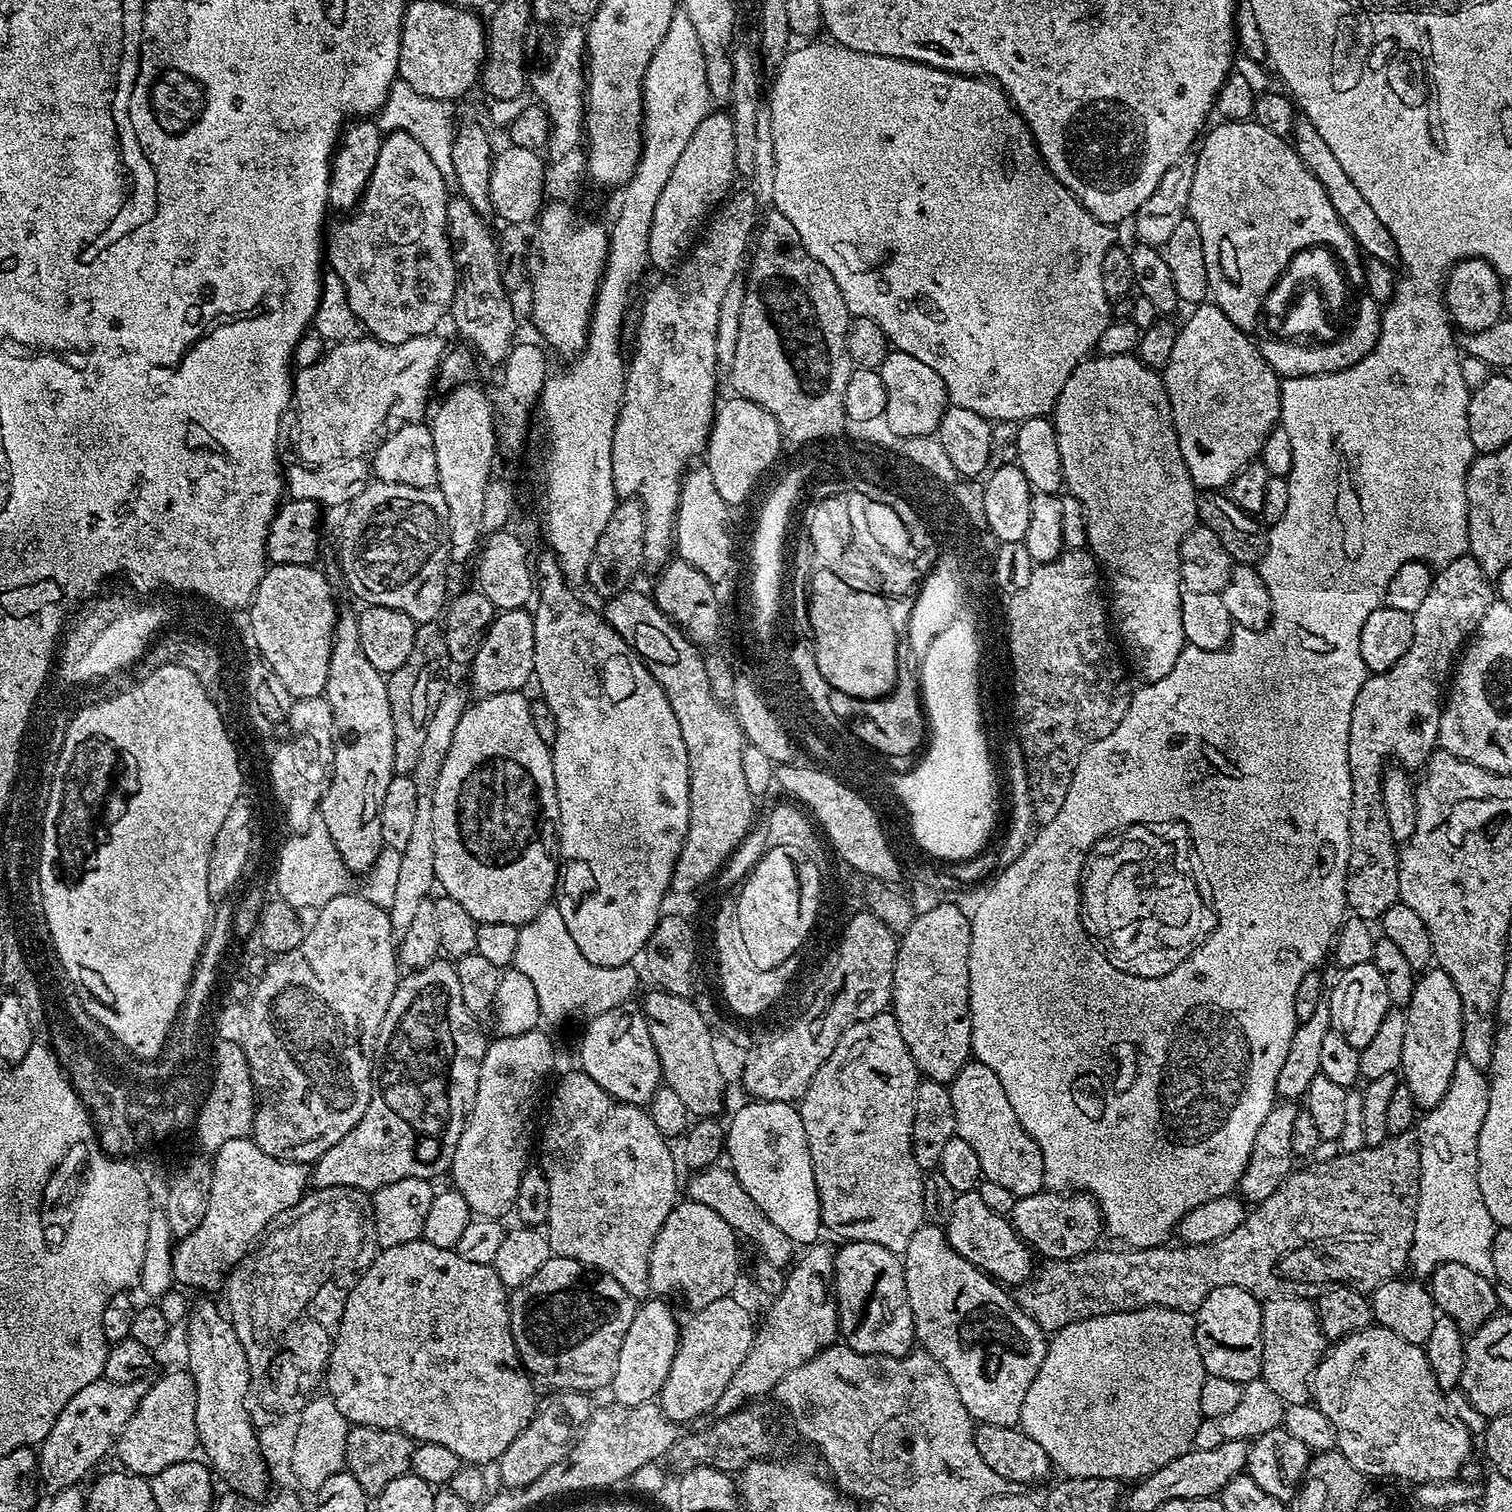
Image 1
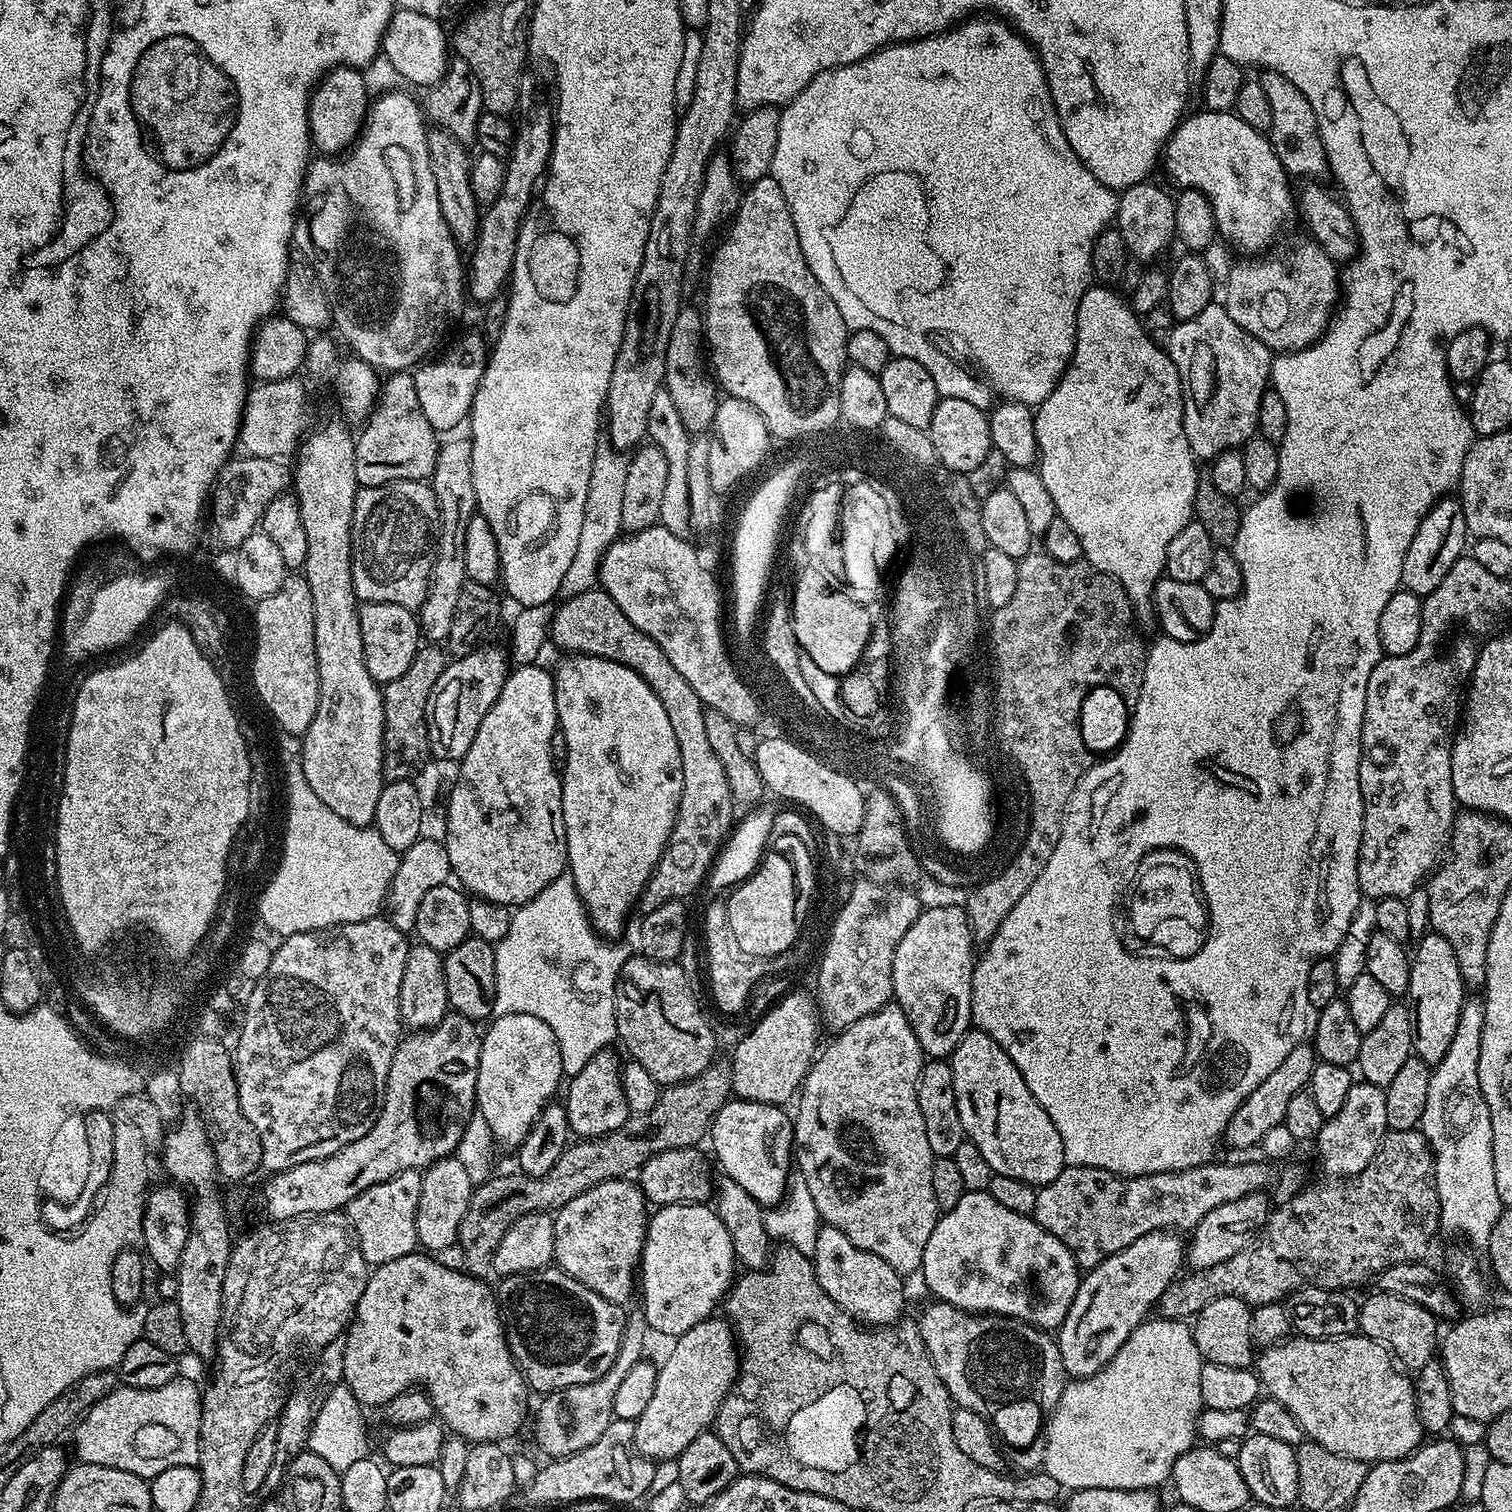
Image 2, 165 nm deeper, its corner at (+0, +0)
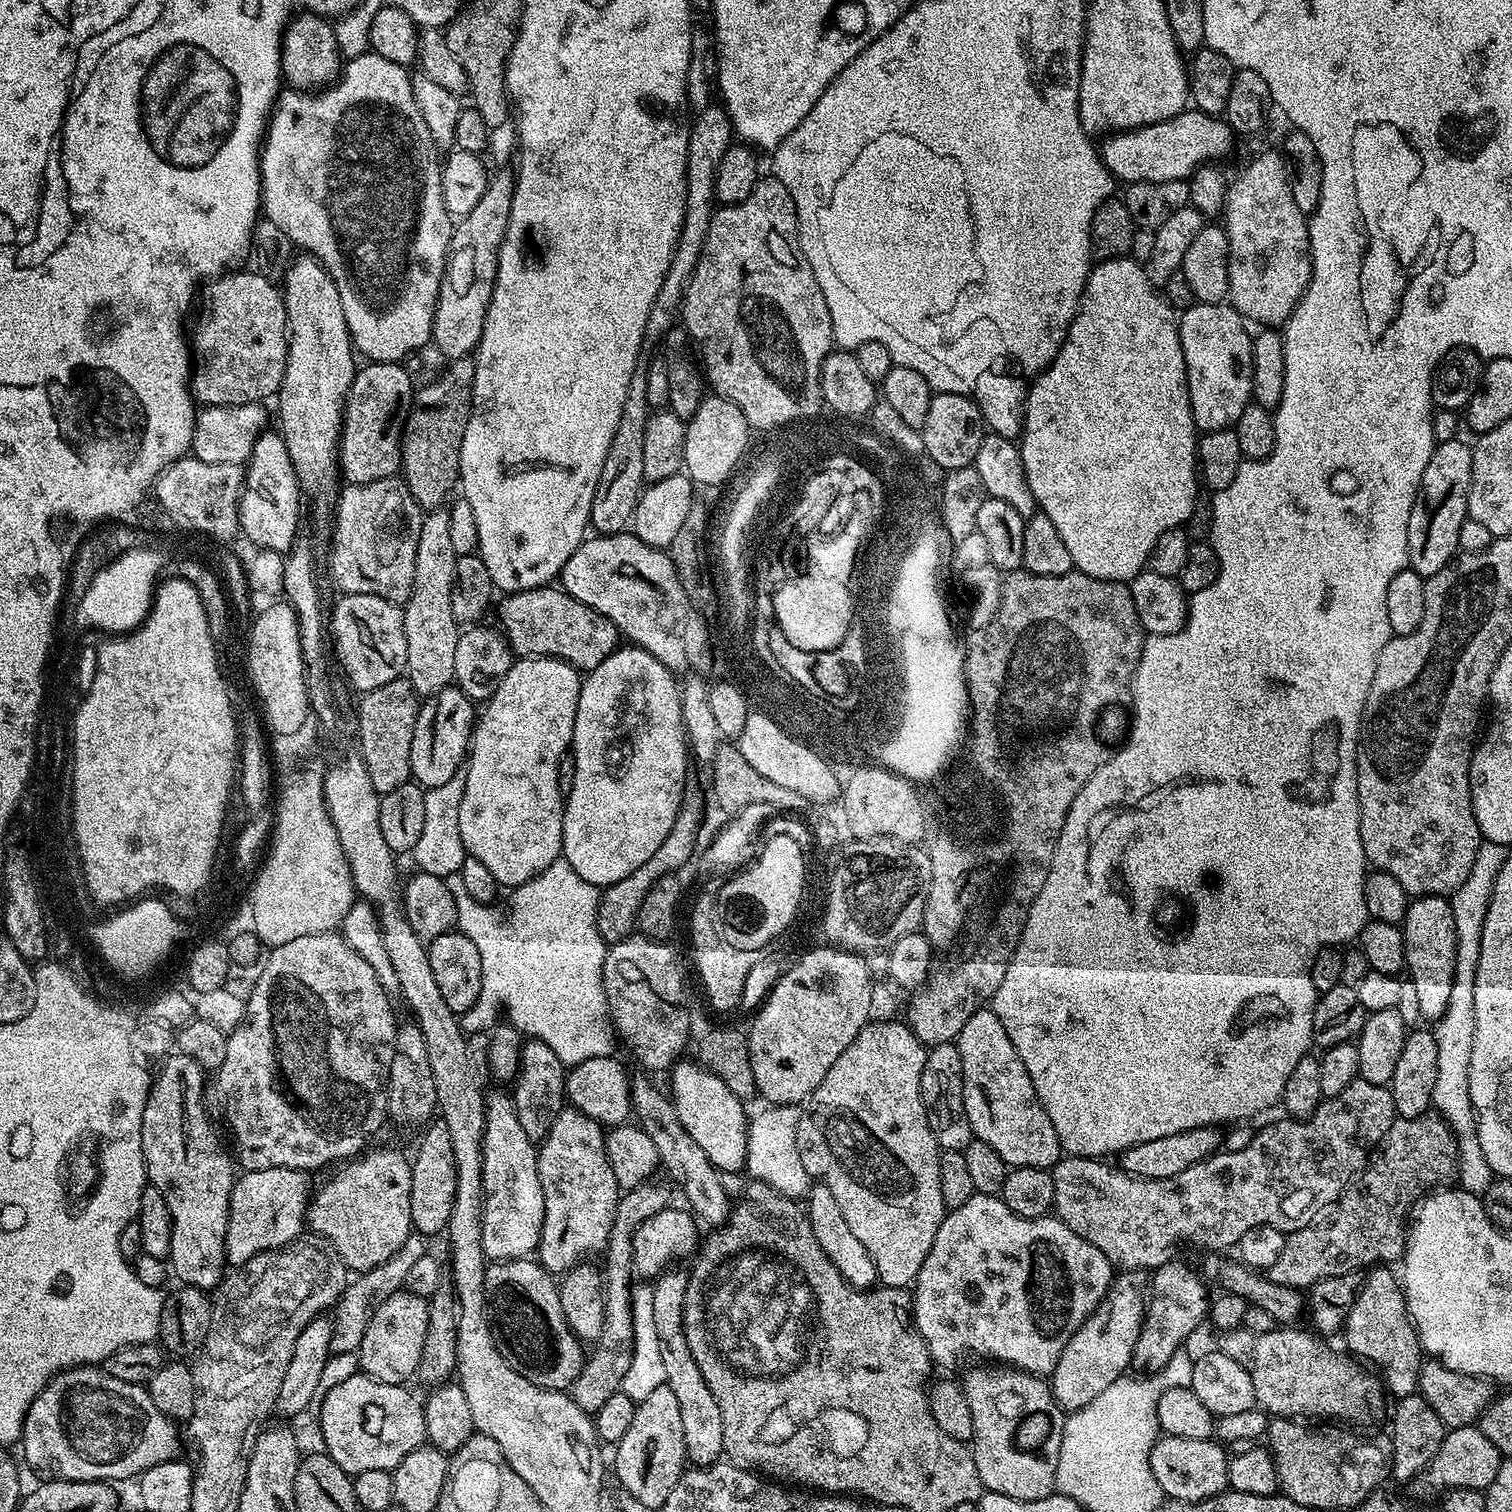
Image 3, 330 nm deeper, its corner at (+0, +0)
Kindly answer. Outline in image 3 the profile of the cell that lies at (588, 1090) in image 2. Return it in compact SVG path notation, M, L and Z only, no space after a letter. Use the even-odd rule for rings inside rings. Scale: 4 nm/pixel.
M565 1106L554 1118L554 1126L544 1140L539 1141L536 1153L538 1178L542 1182L542 1194L546 1202L546 1214L542 1226L542 1238L538 1249L538 1262L553 1274L563 1274L575 1268L585 1258L603 1253L608 1247L610 1226L614 1222L614 1210L619 1202L622 1189L614 1178L606 1154L606 1128L594 1118L579 1112L577 1108Z

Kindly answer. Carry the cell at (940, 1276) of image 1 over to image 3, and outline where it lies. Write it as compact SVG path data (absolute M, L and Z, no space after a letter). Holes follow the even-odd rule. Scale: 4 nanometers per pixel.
M1011 1366L972 1368L962 1379L964 1400L970 1406L972 1439L970 1447L974 1466L978 1466L978 1478L989 1492L1007 1494L1009 1498L1046 1498L1056 1487L1058 1458L1063 1450L1062 1434L1066 1412L1052 1396L1052 1386L1047 1379Z

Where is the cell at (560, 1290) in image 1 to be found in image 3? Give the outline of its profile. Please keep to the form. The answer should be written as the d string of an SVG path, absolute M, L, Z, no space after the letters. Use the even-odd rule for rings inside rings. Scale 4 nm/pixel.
M535 1259L502 1260L492 1262L484 1269L484 1289L488 1303L488 1321L496 1339L502 1358L522 1378L534 1382L539 1388L571 1389L578 1378L586 1359L581 1341L577 1340L572 1327L566 1322L566 1314L562 1312L560 1290L553 1273L547 1272Z

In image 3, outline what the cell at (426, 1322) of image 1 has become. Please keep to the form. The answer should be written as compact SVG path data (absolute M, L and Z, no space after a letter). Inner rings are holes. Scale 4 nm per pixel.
M407 1290L395 1292L376 1308L376 1313L370 1318L370 1326L366 1326L366 1334L362 1334L358 1349L360 1372L387 1384L408 1382L419 1369L427 1329L428 1300Z

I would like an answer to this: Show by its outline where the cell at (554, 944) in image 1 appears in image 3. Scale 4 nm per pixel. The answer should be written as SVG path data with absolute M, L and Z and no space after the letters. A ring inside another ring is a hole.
M561 858L515 888L512 909L502 920L494 909L470 897L459 872L444 881L454 895L457 931L474 942L482 961L482 994L475 1006L459 1017L465 1033L474 1036L496 1028L501 1004L508 1008L509 1025L525 1037L546 1042L565 1066L613 1055L613 1033L606 1023L606 945L596 925L601 889L586 882Z

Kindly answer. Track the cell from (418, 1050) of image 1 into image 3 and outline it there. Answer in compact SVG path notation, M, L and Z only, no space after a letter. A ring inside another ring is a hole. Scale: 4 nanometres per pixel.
M271 1168L244 1172L232 1185L230 1210L228 1211L228 1229L226 1230L226 1250L229 1265L243 1266L247 1260L256 1260L261 1254L283 1248L295 1240L306 1228L308 1205L314 1191L314 1184L308 1181L308 1172L299 1172L297 1168Z

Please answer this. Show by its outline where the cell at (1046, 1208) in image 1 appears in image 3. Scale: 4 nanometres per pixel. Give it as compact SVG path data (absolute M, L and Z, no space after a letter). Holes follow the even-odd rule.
M1357 1079L1340 1096L1321 1100L1318 1110L1306 1120L1283 1118L1268 1124L1245 1148L1237 1152L1221 1150L1209 1160L1182 1170L1174 1178L1143 1180L1121 1172L1119 1167L1087 1156L1065 1155L1050 1169L1054 1178L1052 1207L1060 1220L1078 1238L1086 1238L1117 1269L1155 1270L1173 1259L1176 1244L1189 1240L1208 1250L1236 1246L1246 1230L1269 1224L1285 1234L1305 1228L1325 1208L1339 1200L1345 1188L1364 1171L1374 1149L1397 1119L1391 1087Z

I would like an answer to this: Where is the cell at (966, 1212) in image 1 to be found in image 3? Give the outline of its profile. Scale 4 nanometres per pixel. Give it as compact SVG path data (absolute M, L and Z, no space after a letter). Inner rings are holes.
M973 1194L963 1206L951 1209L945 1215L942 1226L938 1226L938 1234L934 1234L934 1246L930 1246L930 1254L926 1254L926 1262L922 1262L922 1270L918 1270L914 1281L914 1299L912 1301L912 1319L916 1321L916 1328L928 1344L928 1353L933 1361L940 1364L956 1364L963 1352L977 1352L980 1356L989 1356L989 1361L999 1362L1004 1366L1021 1368L1024 1372L1032 1372L1035 1376L1044 1378L1055 1370L1063 1348L1070 1342L1071 1336L1082 1326L1084 1320L1099 1306L1108 1292L1114 1279L1114 1266L1086 1238L1078 1238L1070 1226L1057 1220L1055 1215L1039 1216L1033 1220L1022 1218L1014 1214L1004 1205L999 1196L982 1196Z

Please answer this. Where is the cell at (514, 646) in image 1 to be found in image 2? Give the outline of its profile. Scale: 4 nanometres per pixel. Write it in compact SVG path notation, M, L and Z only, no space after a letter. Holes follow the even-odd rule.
M477 647L476 651L465 656L455 657L434 686L428 718L428 737L444 747L435 749L434 756L437 760L459 762L464 759L466 750L470 750L470 742L474 742L474 734L478 734L478 726L482 726L482 718L486 718L498 694L502 694L502 686L510 671L509 653L505 649L503 652L500 648L484 647Z

